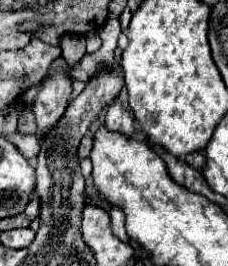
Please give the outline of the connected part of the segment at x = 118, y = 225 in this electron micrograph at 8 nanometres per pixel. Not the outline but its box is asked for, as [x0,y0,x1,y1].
[109,209,129,243]

